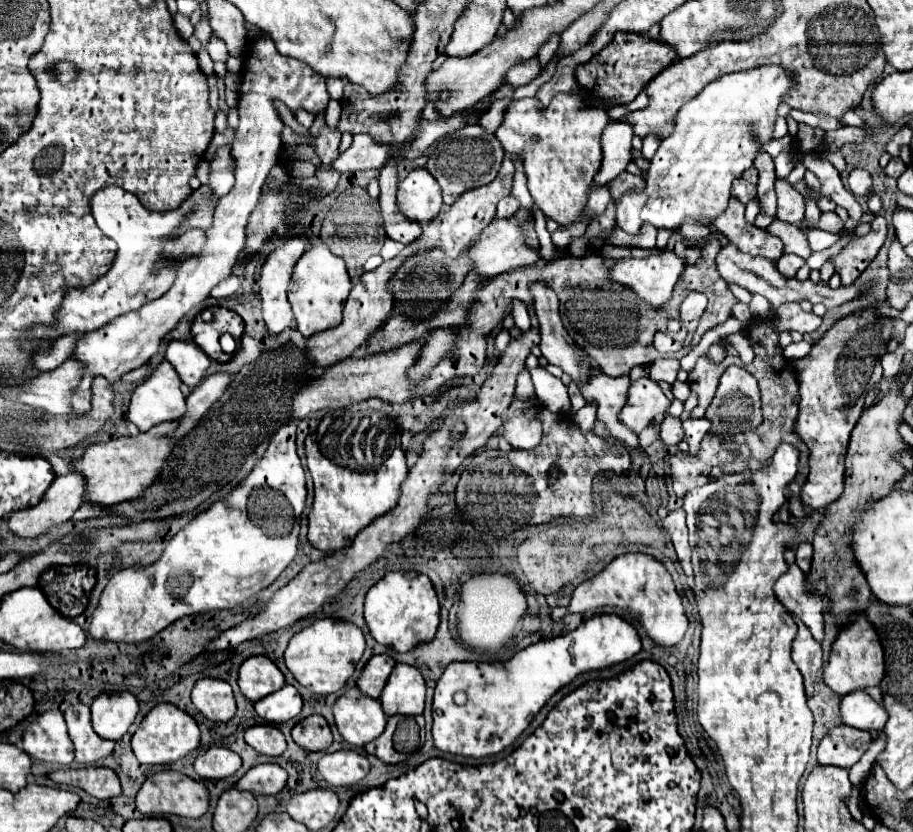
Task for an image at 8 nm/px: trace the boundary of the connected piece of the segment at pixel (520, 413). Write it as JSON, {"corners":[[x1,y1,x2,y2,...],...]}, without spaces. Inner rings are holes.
{"corners":[[518,399,508,407,502,435,514,449,534,449,540,443,542,427,536,421,536,411,538,409,518,409]]}

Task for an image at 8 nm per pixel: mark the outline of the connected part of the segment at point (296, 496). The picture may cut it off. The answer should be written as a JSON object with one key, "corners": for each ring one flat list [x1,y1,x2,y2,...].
{"corners":[[282,425,272,437,264,457,256,463,252,473,224,499,216,501,208,511,194,517,184,529,180,529,166,545,162,557,140,569,122,569,112,575,110,583,100,595,100,603,92,613,92,623,86,633,94,641,114,643,140,643,152,639,156,633,172,625,174,621,198,615,206,611,232,609,244,603,248,597,266,589,278,579,278,575,292,563,298,547,300,515,306,503,306,479,300,459,296,455,296,425]]}

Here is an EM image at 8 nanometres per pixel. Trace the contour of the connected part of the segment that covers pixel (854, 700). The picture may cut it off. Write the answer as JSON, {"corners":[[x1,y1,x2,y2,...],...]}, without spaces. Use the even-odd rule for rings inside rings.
{"corners":[[852,691,840,699,840,717,842,723,856,729,882,729,888,715,886,709,874,703,866,691]]}

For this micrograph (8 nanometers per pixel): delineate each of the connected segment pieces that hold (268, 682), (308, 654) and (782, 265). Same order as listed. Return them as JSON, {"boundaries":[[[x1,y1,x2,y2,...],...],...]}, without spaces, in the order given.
{"boundaries":[[[264,655,248,657,240,665,238,685,242,695,248,701,260,701,262,697,278,691,284,687,284,675,282,671]],[[320,619,290,639,288,649,284,653,284,661,288,671,302,687,318,695,330,695,346,685,362,653,364,653,364,635,360,627,348,621]],[[782,255,776,267,778,267,778,271,780,271,782,277,792,279,792,277,796,275,796,271,798,271,804,263,806,263,806,261,804,261,802,257,798,257,798,255]]]}

